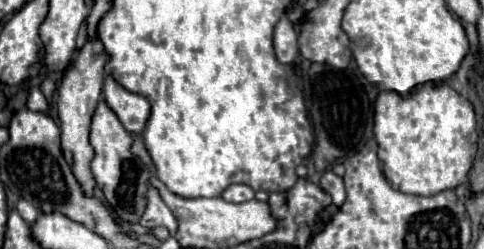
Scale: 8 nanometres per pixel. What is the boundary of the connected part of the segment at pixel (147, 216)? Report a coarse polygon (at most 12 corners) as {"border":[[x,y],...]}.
{"border":[[148,185],[148,203],[140,225],[164,225],[174,233],[176,217],[158,189]]}

